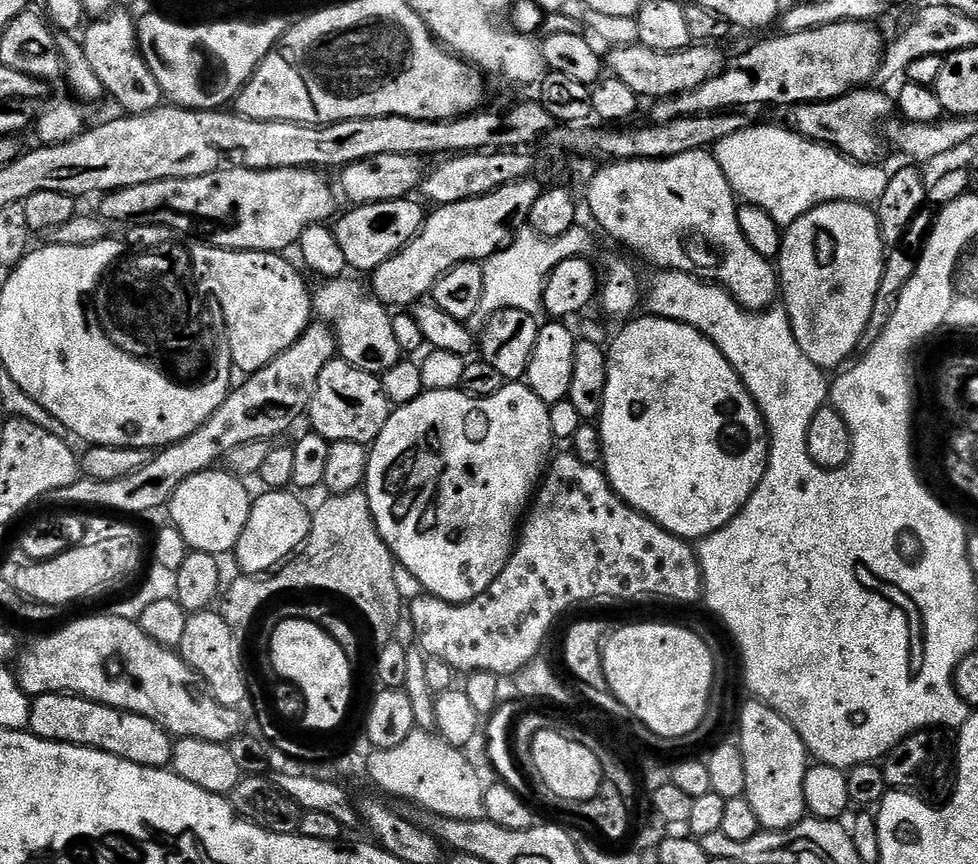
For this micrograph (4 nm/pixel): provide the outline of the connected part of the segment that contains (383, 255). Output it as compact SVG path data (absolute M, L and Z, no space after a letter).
M405 198L352 206L347 209L349 212L344 217L341 215L335 221L334 231L338 246L342 246L342 254L346 254L349 269L357 268L360 272L371 274L378 266L382 266L382 262L401 252L419 234L420 227L424 224L426 208L423 208L425 205L419 199L417 200Z

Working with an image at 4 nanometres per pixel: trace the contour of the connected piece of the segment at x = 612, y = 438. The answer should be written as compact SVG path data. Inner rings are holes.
M647 314L641 315L641 320L632 318L627 321L628 324L616 337L612 340L612 345L607 345L606 351L608 354L608 373L606 374L606 398L602 402L602 410L598 417L598 429L600 432L601 454L603 456L602 471L607 476L610 486L614 491L624 499L628 505L634 510L638 510L644 516L648 516L658 526L662 526L666 531L672 532L675 536L682 537L683 540L689 542L699 542L704 537L714 534L722 526L726 526L730 521L737 516L742 510L742 506L754 494L754 490L762 482L764 472L768 468L768 427L764 424L764 416L760 412L760 407L752 400L752 395L746 390L746 386L740 381L740 375L734 370L734 366L730 366L730 362L726 362L726 358L722 354L722 350L718 350L718 346L714 346L714 342L710 342L710 338L706 338L698 330L694 330L689 324L679 324L677 320L664 320L660 316L650 316Z

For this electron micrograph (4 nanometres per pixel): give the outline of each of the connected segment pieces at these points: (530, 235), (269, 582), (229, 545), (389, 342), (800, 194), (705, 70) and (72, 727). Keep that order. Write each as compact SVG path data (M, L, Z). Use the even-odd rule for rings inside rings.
M527 226L517 232L513 240L483 261L484 281L480 312L484 314L510 310L539 313L542 308L546 282L552 271L562 262L575 256L587 257L592 248L592 236L583 226L566 230L561 236L540 236Z
M367 491L329 495L327 499L312 512L310 534L303 549L295 553L283 567L263 578L237 575L237 580L229 588L227 585L223 589L218 611L222 618L226 618L230 630L244 634L255 622L260 607L283 592L317 588L320 592L345 596L368 619L368 624L376 635L377 645L393 643L395 636L392 635L400 624L400 612L402 616L402 601L398 594L398 585L394 583L394 570L398 565L382 534L378 534Z
M209 470L186 478L186 482L174 490L170 505L171 527L180 531L189 549L193 552L208 552L217 558L223 557L223 552L231 553L238 538L242 538L242 530L246 530L246 518L250 518L253 501L244 485L247 483L241 477L228 470L220 471Z
M348 279L329 280L321 283L320 289L315 289L315 315L323 323L334 325L339 359L353 364L358 370L383 374L402 359L398 338L394 338L393 313L387 307L377 306L376 297L365 285L363 288L358 281Z
M787 126L746 127L715 144L714 155L737 197L768 212L781 226L793 224L817 204L845 200L875 205L886 194L890 175L889 169L879 168L879 163L859 164L827 144L807 140Z
M696 42L682 50L663 52L654 50L645 44L631 44L621 48L612 48L606 56L606 68L610 71L611 79L626 82L630 90L638 98L649 96L649 101L655 102L667 96L686 94L690 90L698 90L704 82L714 78L726 67L724 56L719 52L719 47L708 42Z
M51 692L32 700L28 728L33 736L53 740L59 744L73 744L79 748L93 748L114 754L123 760L147 768L167 769L172 763L173 737L150 718L108 704L99 704L85 696Z

